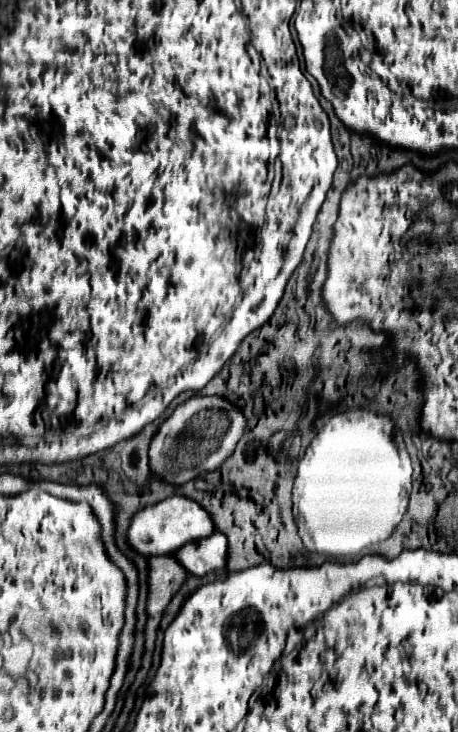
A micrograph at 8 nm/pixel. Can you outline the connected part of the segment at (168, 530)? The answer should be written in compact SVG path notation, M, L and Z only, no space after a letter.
M173 495L173 497L169 497L169 499L161 501L161 503L155 503L155 505L149 505L145 509L139 509L133 515L129 531L127 531L127 545L135 553L139 553L143 557L171 555L171 553L175 553L175 549L179 549L179 545L209 537L213 531L215 531L213 521L211 521L209 513L201 505L197 505L189 497Z

